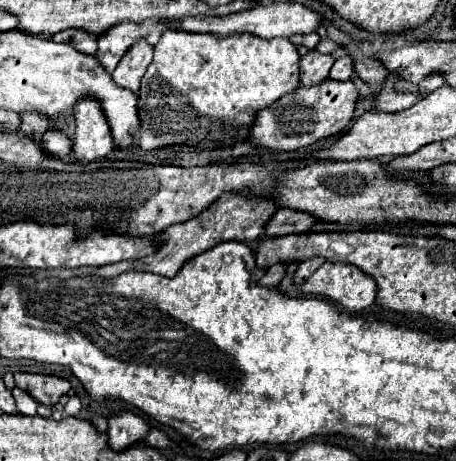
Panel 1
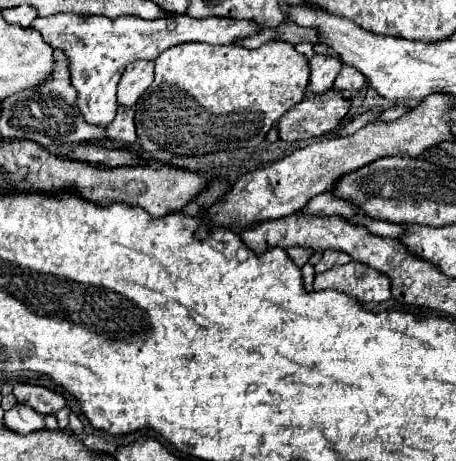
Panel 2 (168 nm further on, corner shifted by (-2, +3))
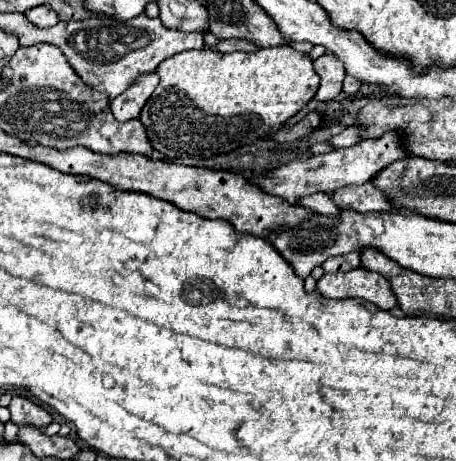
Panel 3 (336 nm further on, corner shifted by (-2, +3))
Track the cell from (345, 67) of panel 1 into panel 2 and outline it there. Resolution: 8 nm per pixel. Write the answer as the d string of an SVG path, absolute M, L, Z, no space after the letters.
M343 64L341 72L335 80L335 88L337 90L359 90L363 84L365 84L365 76L359 70L355 70L353 66Z

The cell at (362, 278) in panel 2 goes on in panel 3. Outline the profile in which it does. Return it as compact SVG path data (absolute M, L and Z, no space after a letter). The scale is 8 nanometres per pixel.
M353 268L351 272L323 274L317 280L315 288L323 298L343 300L343 298L361 298L377 304L381 310L391 310L397 304L397 298L391 290L391 284L381 274L375 274L367 268Z

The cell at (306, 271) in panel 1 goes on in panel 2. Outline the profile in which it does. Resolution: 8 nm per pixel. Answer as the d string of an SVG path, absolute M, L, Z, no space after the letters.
M325 250L321 262L315 266L315 272L325 272L333 266L341 266L341 264L349 264L349 262L351 262L349 254L339 252L339 250Z

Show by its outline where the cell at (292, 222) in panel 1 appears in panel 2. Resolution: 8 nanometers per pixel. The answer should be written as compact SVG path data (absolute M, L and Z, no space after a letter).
M325 192L325 194L319 194L319 196L311 198L309 204L301 212L303 214L315 214L315 216L337 214L337 216L343 216L343 218L349 218L349 216L357 214L355 208L351 208L351 204L347 204L347 200L335 200L333 192Z

